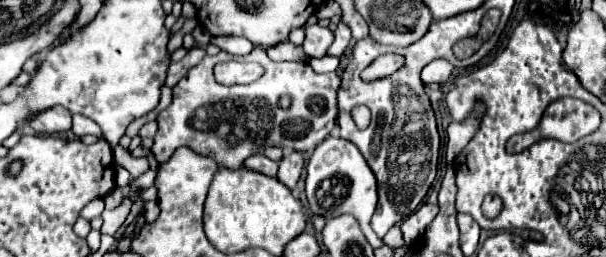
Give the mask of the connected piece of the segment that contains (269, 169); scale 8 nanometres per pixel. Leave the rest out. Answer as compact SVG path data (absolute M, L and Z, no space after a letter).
M263 154L251 156L251 160L247 160L245 166L251 168L251 170L257 170L257 172L261 172L261 174L267 174L267 176L275 176L275 174L277 174L277 168L279 168L277 162L269 160L269 158L263 156Z

